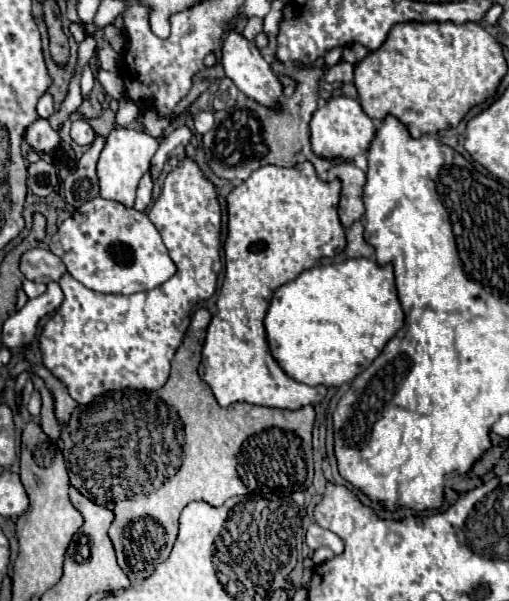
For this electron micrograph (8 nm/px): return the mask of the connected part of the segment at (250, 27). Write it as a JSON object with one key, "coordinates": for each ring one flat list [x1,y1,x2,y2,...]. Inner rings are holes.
{"coordinates":[[250,17,246,27,242,29,242,35,248,39,248,41,254,41,254,37,262,31,262,19,260,17]]}

